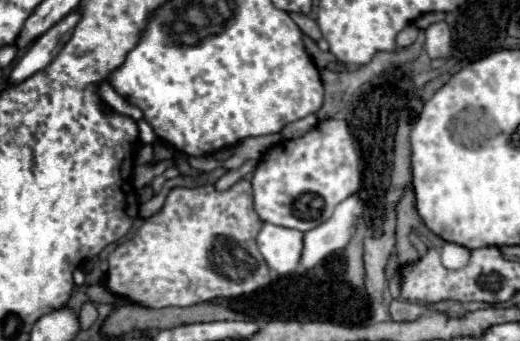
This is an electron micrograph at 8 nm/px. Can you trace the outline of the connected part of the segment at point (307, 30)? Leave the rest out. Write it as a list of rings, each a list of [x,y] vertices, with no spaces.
[[[292,16],[292,20],[298,24],[298,28],[302,30],[302,34],[310,36],[314,42],[318,42],[322,38],[318,24],[310,16]]]

